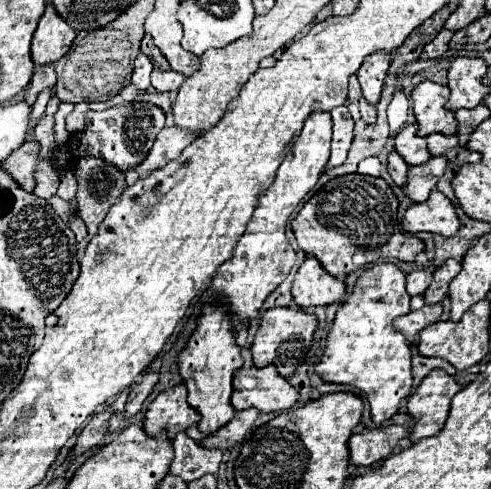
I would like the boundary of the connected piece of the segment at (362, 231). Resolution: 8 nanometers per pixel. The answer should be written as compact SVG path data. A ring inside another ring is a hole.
M359 173L335 177L303 205L293 219L293 231L299 247L307 255L317 257L327 273L345 281L349 273L371 265L381 257L415 261L415 257L425 251L421 239L399 229L397 207L399 201L393 189L381 177Z

